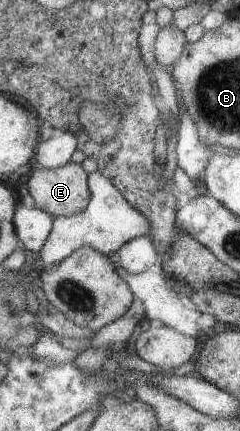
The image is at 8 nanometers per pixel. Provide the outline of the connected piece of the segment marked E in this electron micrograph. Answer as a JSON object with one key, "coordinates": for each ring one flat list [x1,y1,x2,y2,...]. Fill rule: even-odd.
{"coordinates":[[68,162,56,169,36,169,30,176,28,192,35,200,35,206,55,217,70,217,82,213,91,199,90,174,82,163]]}

